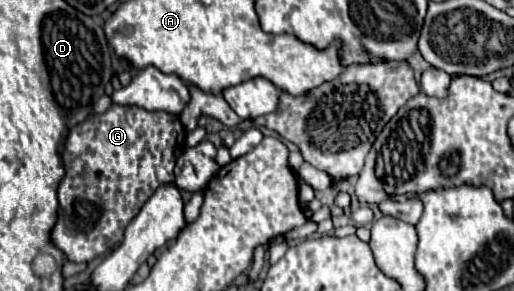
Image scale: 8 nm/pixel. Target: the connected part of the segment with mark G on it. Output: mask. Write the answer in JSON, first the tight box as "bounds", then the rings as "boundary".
{"bounds":[53,105,185,261],"boundary":[[[111,105],[105,113],[91,113],[83,123],[69,131],[63,167],[65,177],[59,185],[59,219],[53,227],[53,243],[67,255],[69,261],[91,261],[105,255],[111,247],[123,241],[125,227],[141,211],[147,199],[163,183],[173,183],[173,167],[177,155],[185,149],[185,127],[179,123],[179,115],[167,115],[167,111],[143,111],[141,107]]]}

